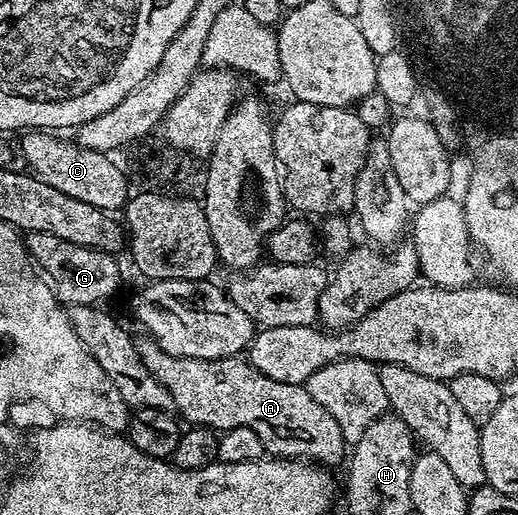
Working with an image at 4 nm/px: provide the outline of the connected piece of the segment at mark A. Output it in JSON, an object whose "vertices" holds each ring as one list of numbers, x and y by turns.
{"vertices":[[149,337,138,340,145,369,169,389,173,408,188,424,210,428,216,433,244,427,261,437,268,456,302,459,316,465,344,462,345,444,341,425,313,397,306,386,285,385,265,377,243,357,233,359,190,359,165,353]]}

